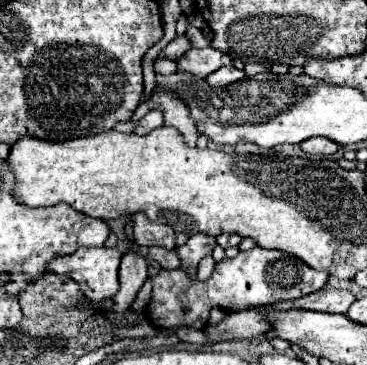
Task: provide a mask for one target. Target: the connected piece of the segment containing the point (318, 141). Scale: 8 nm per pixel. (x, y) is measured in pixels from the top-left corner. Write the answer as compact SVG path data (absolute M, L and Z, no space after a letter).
M308 138L300 144L300 148L306 152L306 154L324 154L324 156L330 156L334 154L340 146L328 138Z

